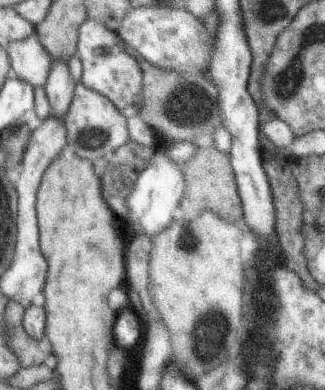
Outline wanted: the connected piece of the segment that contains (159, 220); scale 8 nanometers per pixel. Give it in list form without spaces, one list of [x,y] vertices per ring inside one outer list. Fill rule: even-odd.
[[[155,149],[148,166],[139,173],[130,195],[126,198],[130,222],[136,234],[152,237],[155,233],[161,233],[174,220],[172,210],[176,206],[183,206],[185,196],[184,176],[180,168],[166,156],[164,149]]]

